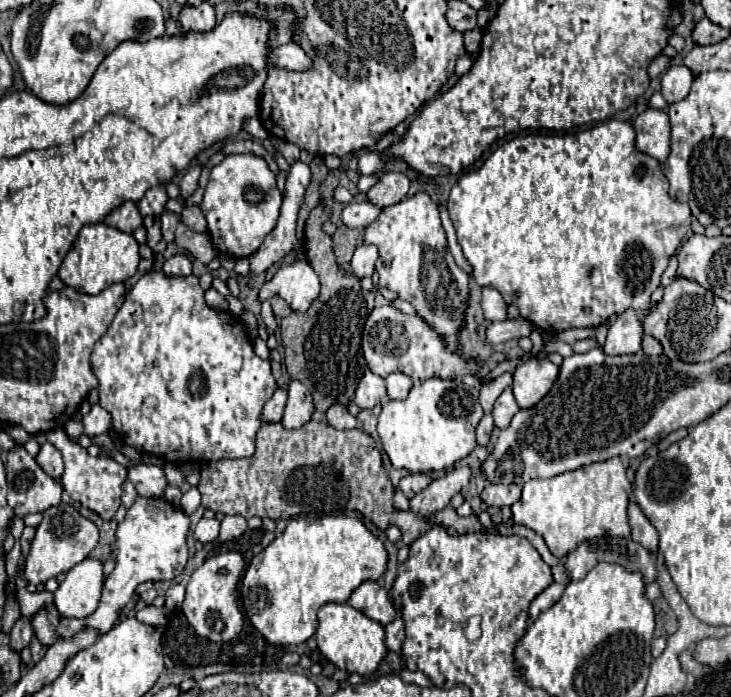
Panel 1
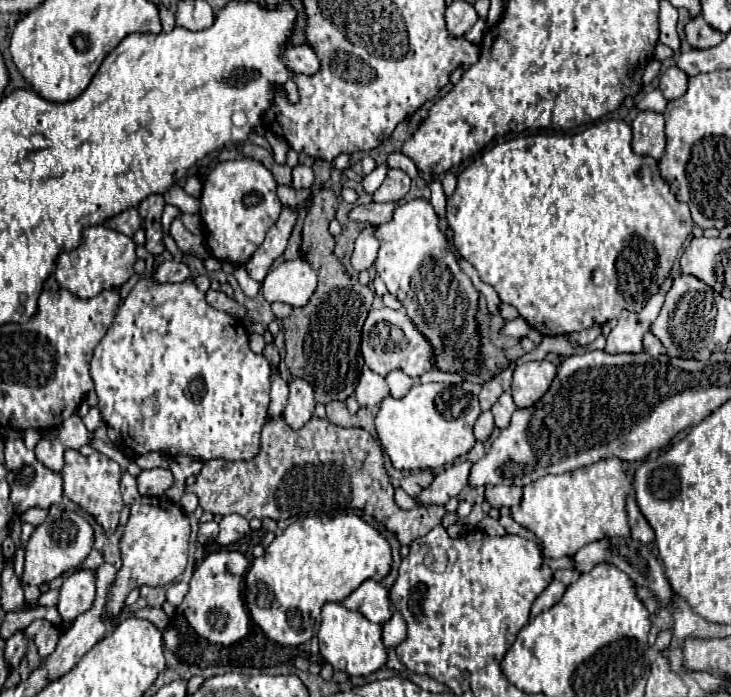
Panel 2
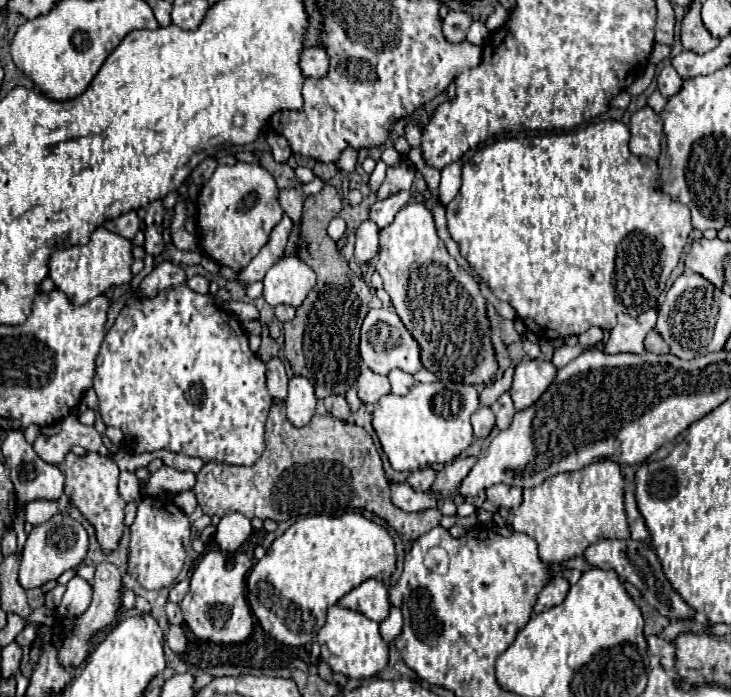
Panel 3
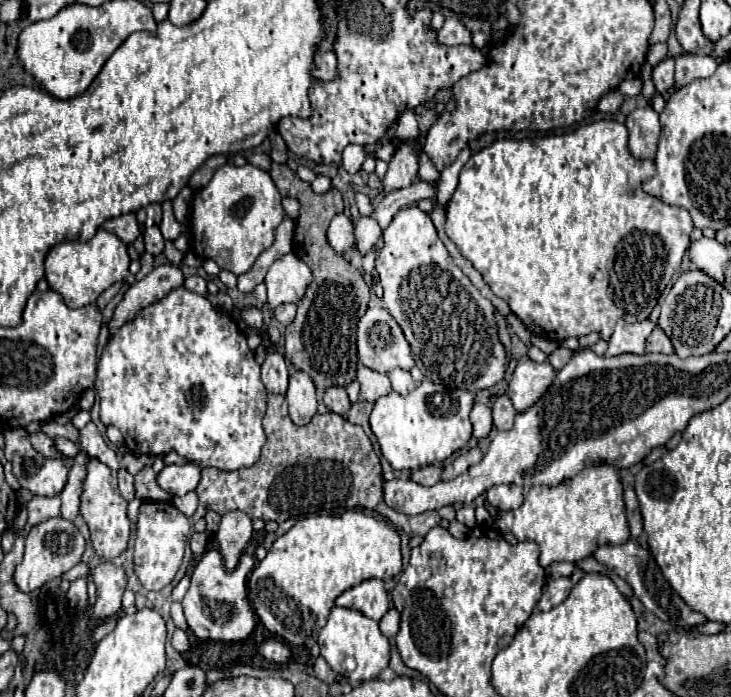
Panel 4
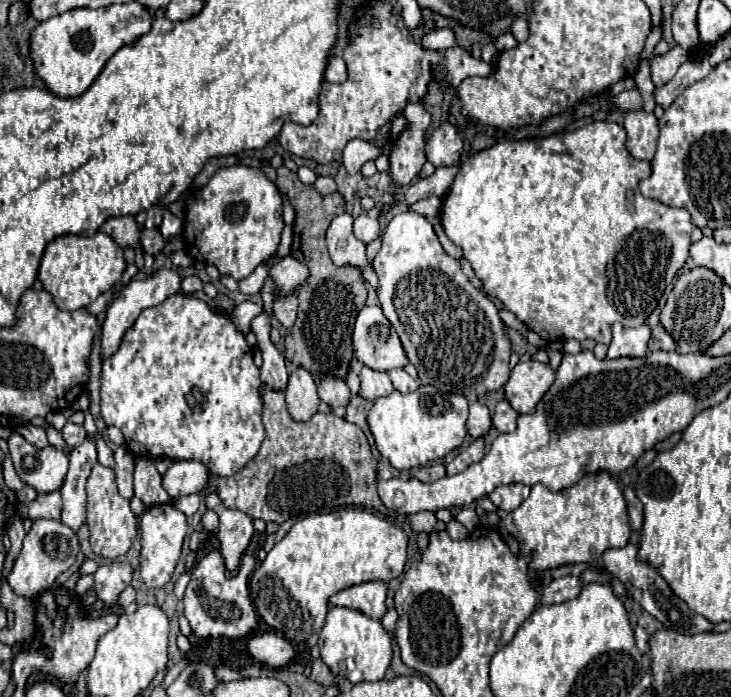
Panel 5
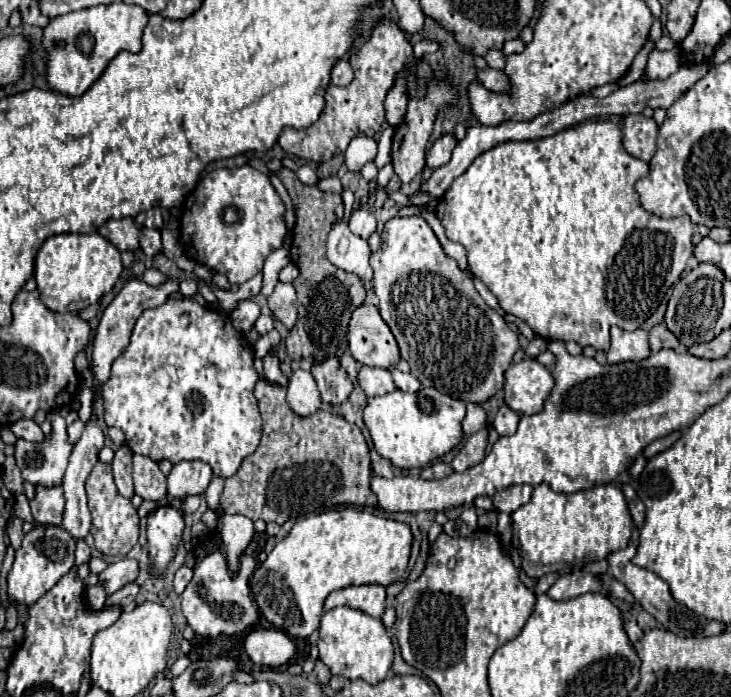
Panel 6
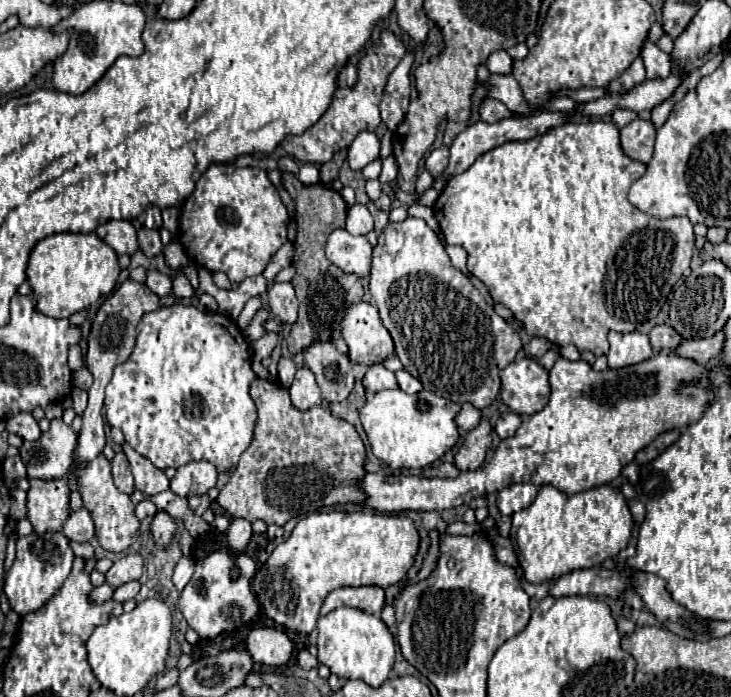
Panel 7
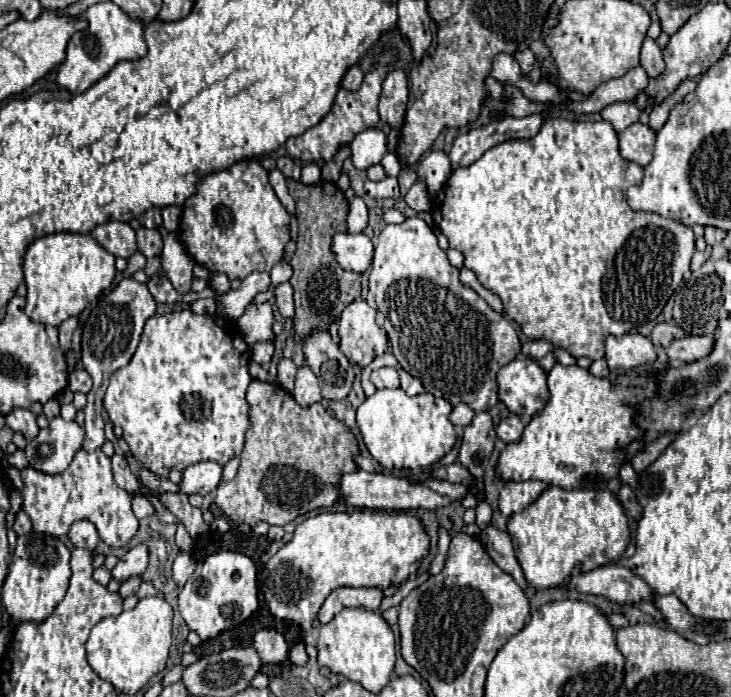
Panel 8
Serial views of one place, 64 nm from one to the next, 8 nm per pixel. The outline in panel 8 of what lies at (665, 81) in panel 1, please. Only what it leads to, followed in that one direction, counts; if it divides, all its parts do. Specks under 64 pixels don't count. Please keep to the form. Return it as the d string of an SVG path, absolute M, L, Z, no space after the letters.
M646 38L640 54L640 66L648 72L648 78L656 78L664 72L664 60L662 60L662 50L660 46L652 40Z

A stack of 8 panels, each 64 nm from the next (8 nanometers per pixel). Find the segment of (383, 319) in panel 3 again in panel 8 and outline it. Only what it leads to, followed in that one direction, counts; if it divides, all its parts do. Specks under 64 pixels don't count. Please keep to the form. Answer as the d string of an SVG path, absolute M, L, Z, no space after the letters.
M362 298L346 306L340 316L340 350L346 354L350 364L368 366L376 356L388 348L384 330L376 324L376 310Z

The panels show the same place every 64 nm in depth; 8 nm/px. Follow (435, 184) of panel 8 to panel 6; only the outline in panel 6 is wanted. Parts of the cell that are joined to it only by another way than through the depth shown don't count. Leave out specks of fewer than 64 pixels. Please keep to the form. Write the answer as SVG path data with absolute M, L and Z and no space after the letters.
M442 134L442 136L428 148L428 152L426 152L426 164L428 164L430 168L440 168L442 164L446 164L446 162L450 160L452 150L454 150L456 144L458 144L456 136L452 136L452 134Z

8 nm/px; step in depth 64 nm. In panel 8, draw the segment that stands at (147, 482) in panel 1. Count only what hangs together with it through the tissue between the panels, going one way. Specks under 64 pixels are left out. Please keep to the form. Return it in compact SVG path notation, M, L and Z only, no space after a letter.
M198 462L184 468L178 488L182 494L188 494L188 496L190 494L206 496L216 490L220 478L222 478L222 466L214 462Z

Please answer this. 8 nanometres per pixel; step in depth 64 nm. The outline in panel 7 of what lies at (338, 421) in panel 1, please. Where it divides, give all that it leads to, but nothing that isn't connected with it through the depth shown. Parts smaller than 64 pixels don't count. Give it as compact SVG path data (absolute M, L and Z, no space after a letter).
M314 344L304 352L306 364L316 376L326 402L342 402L348 398L354 386L352 364L342 356L334 344Z

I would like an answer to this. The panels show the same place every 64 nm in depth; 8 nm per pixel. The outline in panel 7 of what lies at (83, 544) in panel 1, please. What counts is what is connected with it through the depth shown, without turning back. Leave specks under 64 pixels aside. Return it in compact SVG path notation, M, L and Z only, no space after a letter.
M32 532L30 536L18 538L16 560L8 570L4 582L4 592L10 600L10 608L20 616L24 616L26 612L34 612L34 608L40 608L64 584L66 576L72 570L72 560L74 552L70 548L70 540L62 532Z

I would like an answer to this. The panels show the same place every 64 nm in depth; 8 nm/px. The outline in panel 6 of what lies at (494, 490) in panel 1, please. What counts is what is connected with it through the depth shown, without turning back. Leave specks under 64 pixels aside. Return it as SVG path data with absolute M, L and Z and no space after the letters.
M528 484L510 486L510 488L504 488L502 492L496 492L492 496L492 502L494 502L496 510L512 514L514 510L518 510L522 504L526 504L530 500L530 494L532 494L532 486L528 486Z

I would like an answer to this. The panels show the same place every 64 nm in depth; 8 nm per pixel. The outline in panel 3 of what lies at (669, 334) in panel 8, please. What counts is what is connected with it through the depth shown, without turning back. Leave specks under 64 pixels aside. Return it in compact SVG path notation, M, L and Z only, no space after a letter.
M654 330L646 334L644 346L646 346L646 350L648 350L648 352L654 352L654 354L668 354L668 352L670 352L668 344L666 344L666 342L658 336L658 332L654 332Z

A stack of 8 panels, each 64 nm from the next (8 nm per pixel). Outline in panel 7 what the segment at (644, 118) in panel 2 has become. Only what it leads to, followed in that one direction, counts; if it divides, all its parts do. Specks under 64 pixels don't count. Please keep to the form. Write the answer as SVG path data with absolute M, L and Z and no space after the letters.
M634 118L630 124L626 124L620 130L622 150L626 156L638 162L650 162L654 154L654 140L656 140L656 128L650 120Z

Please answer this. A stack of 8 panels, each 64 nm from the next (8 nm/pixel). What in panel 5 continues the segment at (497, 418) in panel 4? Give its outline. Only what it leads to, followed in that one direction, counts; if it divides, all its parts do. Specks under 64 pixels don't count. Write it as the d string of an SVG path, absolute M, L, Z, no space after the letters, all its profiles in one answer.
M500 400L494 408L494 414L492 414L492 424L498 432L514 432L516 428L516 418L518 418L518 412L506 402L506 400Z

